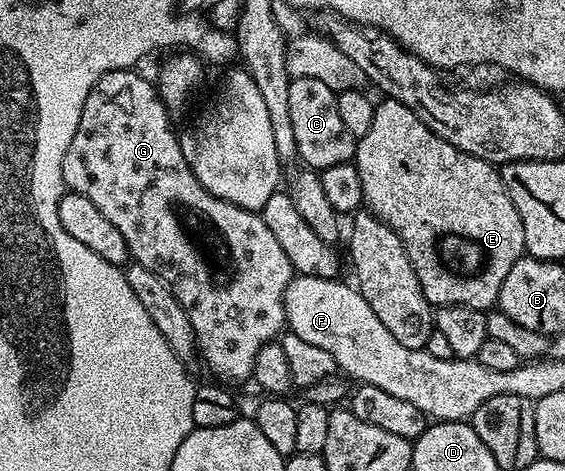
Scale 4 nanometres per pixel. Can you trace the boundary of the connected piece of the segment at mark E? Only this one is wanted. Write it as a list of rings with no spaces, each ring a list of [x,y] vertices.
[[[384,98],[377,101],[375,107],[370,132],[357,141],[354,159],[358,176],[362,176],[364,206],[400,237],[418,276],[418,284],[422,284],[422,292],[434,308],[469,306],[491,311],[500,301],[502,280],[506,280],[510,268],[526,254],[522,220],[502,184],[499,169],[434,136],[406,104]]]

